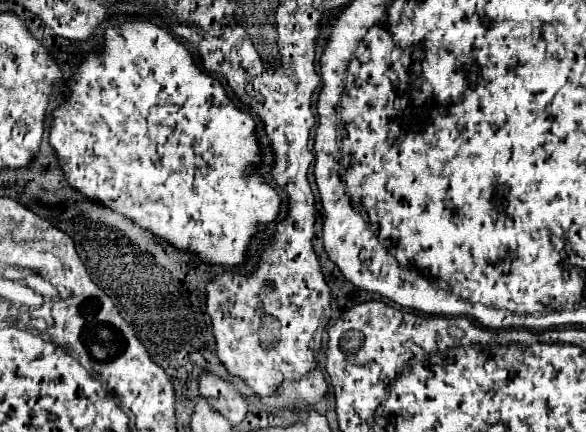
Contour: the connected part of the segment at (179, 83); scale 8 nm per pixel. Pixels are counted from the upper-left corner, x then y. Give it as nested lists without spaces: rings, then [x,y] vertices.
[[[134,22],[134,24],[124,24],[122,28],[120,26],[108,28],[106,30],[106,50],[102,50],[98,54],[92,52],[86,56],[78,74],[70,80],[68,102],[54,110],[50,144],[56,148],[56,154],[60,158],[62,170],[66,172],[68,184],[72,188],[76,188],[80,194],[84,194],[86,198],[110,206],[114,212],[134,220],[138,226],[150,230],[154,236],[164,238],[182,250],[196,252],[202,260],[208,260],[210,264],[238,266],[244,262],[250,240],[258,232],[256,224],[264,226],[264,224],[272,222],[278,216],[278,206],[280,206],[280,196],[274,192],[274,188],[264,184],[258,176],[252,174],[252,166],[256,166],[260,162],[254,126],[256,124],[254,124],[252,116],[246,112],[240,112],[232,104],[232,100],[224,92],[224,86],[194,64],[190,50],[184,44],[180,44],[173,34],[150,22]]]

